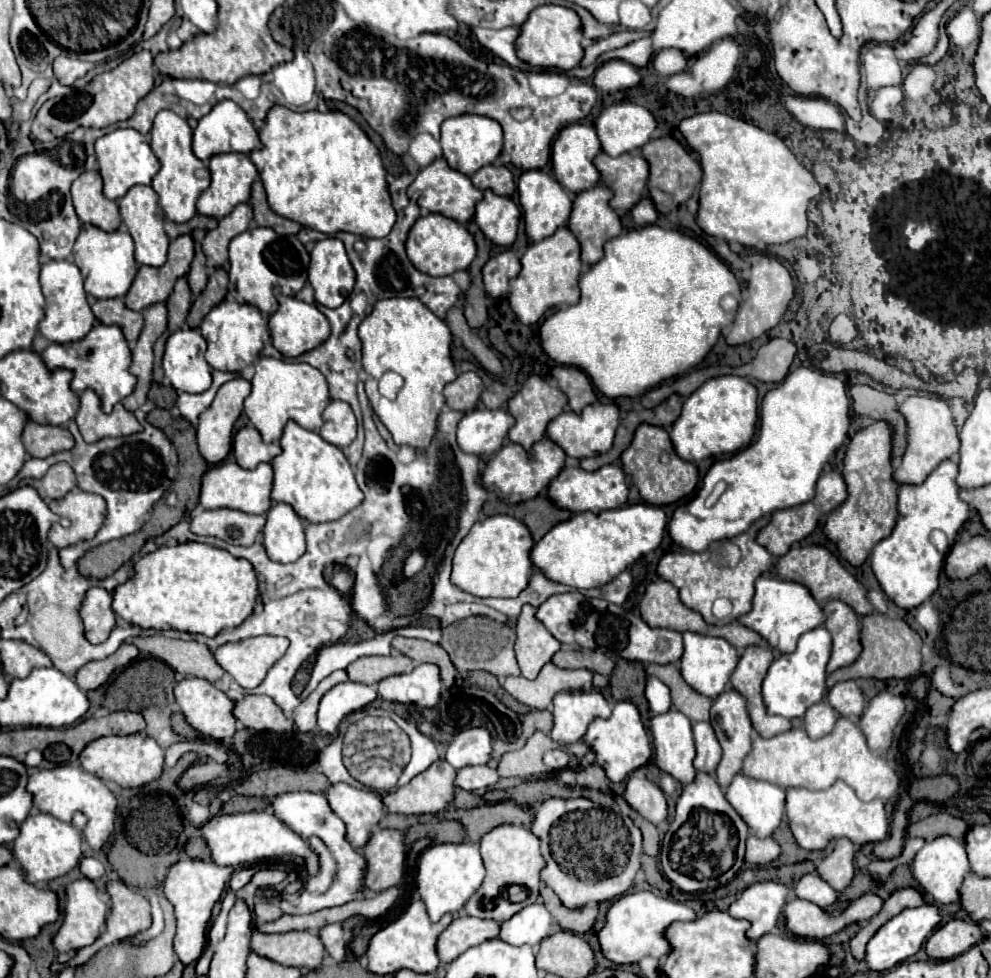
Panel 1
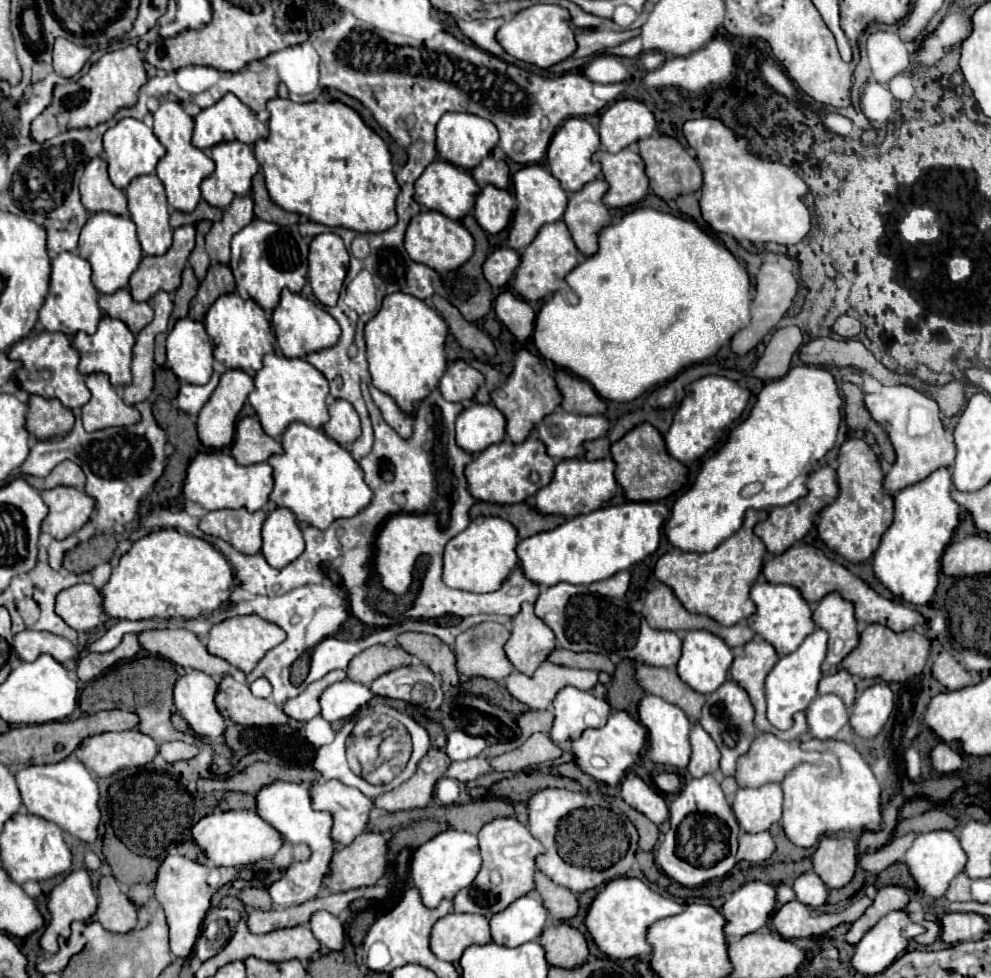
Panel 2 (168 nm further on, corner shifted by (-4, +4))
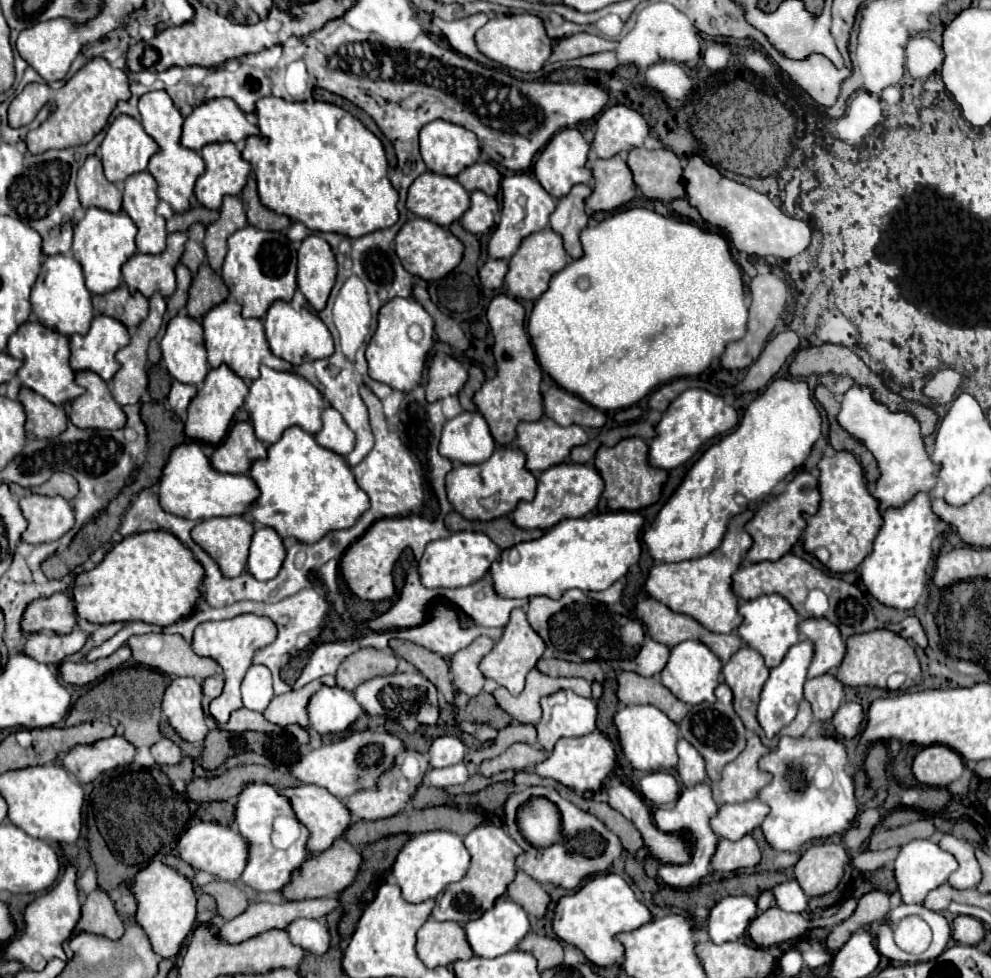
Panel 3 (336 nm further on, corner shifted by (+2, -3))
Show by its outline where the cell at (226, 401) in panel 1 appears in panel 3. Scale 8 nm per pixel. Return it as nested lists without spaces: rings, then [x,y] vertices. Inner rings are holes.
[[[220,365],[218,369],[212,369],[204,381],[204,385],[200,387],[200,393],[196,395],[196,401],[192,401],[192,405],[188,407],[188,421],[186,421],[186,435],[192,441],[204,441],[210,445],[218,445],[230,427],[230,421],[236,413],[238,407],[242,407],[244,397],[248,393],[248,385],[236,375],[232,373],[232,369],[228,369],[226,365]]]

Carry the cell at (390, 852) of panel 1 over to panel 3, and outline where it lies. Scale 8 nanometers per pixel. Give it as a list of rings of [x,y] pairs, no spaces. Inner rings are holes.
[[[340,837],[334,841],[334,845],[330,849],[326,849],[324,853],[314,855],[312,859],[308,859],[300,873],[296,873],[296,877],[292,877],[292,885],[288,885],[288,889],[284,889],[284,897],[288,899],[316,899],[316,897],[332,897],[342,893],[346,887],[350,887],[360,871],[362,865],[362,855],[356,847],[350,845],[350,841],[346,841],[346,837]]]

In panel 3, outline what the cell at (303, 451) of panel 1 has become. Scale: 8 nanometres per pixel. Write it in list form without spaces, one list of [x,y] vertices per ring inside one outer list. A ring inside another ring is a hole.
[[[288,427],[280,441],[268,447],[264,461],[254,461],[250,477],[260,487],[260,497],[252,503],[250,515],[260,525],[276,529],[284,537],[296,537],[302,543],[316,543],[328,531],[348,529],[370,507],[368,495],[356,485],[346,459],[320,447],[314,435],[300,427]]]

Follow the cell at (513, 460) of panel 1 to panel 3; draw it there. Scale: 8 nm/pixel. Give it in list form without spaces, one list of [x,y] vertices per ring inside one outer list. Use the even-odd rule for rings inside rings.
[[[518,445],[496,449],[490,459],[476,465],[456,465],[446,477],[448,499],[466,519],[490,521],[512,513],[520,501],[532,501],[536,495],[536,477],[526,469],[526,455]]]

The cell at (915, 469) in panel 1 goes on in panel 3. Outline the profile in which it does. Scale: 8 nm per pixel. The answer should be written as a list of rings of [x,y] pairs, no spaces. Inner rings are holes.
[[[854,385],[842,397],[842,409],[838,413],[838,421],[848,433],[860,437],[860,441],[868,445],[868,449],[872,451],[872,455],[880,465],[882,475],[876,481],[876,491],[874,491],[880,511],[886,511],[888,507],[904,505],[904,501],[912,499],[918,491],[930,491],[936,485],[938,479],[936,473],[940,465],[934,463],[932,457],[928,455],[924,437],[920,433],[920,423],[912,413],[892,411],[888,405],[874,399],[872,389]]]

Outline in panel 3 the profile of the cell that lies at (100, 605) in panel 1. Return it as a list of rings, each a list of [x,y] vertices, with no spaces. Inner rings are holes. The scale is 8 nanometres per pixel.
[[[54,593],[48,599],[36,599],[28,605],[24,613],[24,631],[54,631],[54,633],[72,633],[76,627],[76,607],[74,599],[66,593]]]

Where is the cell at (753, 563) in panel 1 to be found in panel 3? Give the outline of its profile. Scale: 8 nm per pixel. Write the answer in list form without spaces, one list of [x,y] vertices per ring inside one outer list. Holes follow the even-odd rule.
[[[752,509],[736,515],[728,525],[722,545],[706,557],[654,565],[646,579],[646,591],[656,601],[668,605],[674,613],[690,615],[692,619],[696,619],[714,633],[732,633],[742,623],[742,617],[738,615],[738,597],[732,589],[732,575],[738,571],[744,555],[752,547],[752,537],[744,531],[744,525],[752,517],[754,517]]]

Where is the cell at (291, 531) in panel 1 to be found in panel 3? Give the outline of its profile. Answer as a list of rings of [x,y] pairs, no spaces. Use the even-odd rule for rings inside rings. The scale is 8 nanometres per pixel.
[[[258,527],[248,555],[248,573],[260,581],[274,579],[286,559],[282,537],[272,527]]]

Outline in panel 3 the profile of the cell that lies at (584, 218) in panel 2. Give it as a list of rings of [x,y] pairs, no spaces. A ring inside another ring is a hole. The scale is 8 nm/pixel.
[[[574,185],[572,191],[558,201],[556,211],[550,217],[550,227],[562,235],[564,249],[572,259],[580,259],[584,255],[580,245],[580,231],[588,225],[584,201],[590,193],[592,189],[588,185]]]

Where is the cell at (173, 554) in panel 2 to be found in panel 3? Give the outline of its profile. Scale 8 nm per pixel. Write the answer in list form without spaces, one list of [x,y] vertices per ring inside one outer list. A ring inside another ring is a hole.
[[[136,533],[114,545],[104,561],[92,571],[76,575],[76,613],[78,617],[100,625],[114,621],[144,621],[166,627],[192,613],[202,595],[202,579],[202,563],[172,533]]]

